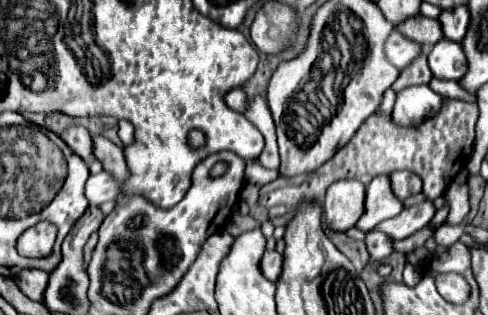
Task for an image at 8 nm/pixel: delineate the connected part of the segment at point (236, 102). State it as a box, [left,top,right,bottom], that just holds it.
[224,88,246,112]

